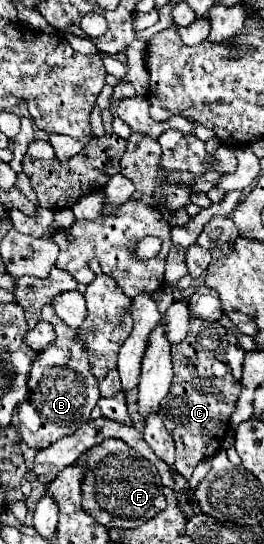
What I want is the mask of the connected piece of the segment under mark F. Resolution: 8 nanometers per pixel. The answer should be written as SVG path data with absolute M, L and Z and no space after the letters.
M107 438L87 452L87 478L83 482L83 508L107 528L139 528L165 510L159 472L151 462L139 458L131 446L119 438Z

